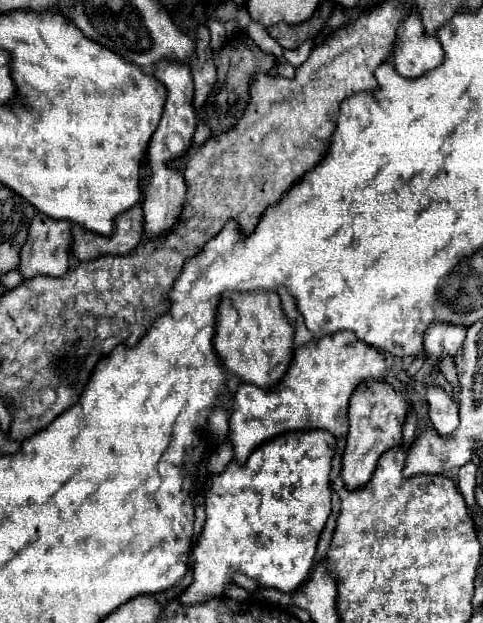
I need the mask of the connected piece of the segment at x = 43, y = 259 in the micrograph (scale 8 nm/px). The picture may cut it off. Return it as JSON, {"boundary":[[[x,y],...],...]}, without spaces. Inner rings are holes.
{"boundary":[[[36,214],[28,240],[20,252],[20,274],[24,280],[38,274],[62,276],[68,270],[68,252],[72,236],[66,220],[52,220],[46,214]]]}

